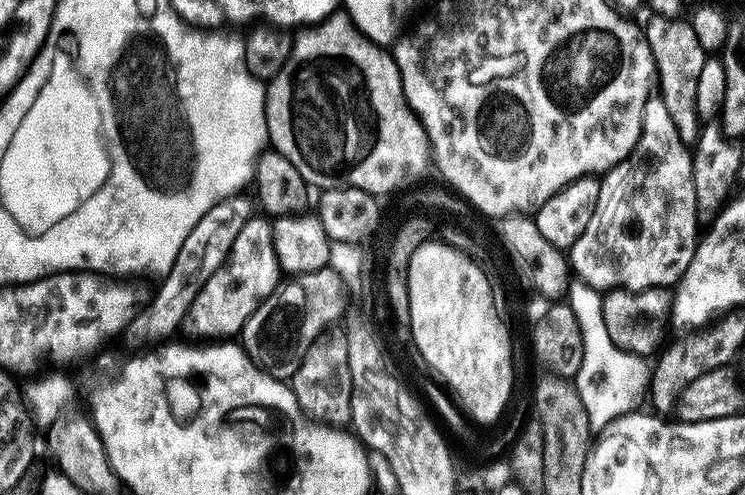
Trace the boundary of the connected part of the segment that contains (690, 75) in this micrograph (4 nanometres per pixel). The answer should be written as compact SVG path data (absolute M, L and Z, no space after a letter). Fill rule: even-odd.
M655 14L649 17L648 25L645 23L642 31L654 54L658 94L662 102L666 102L666 110L674 121L682 142L687 146L695 145L700 137L702 121L698 114L698 102L694 102L694 97L698 95L698 74L702 71L706 53L687 19Z

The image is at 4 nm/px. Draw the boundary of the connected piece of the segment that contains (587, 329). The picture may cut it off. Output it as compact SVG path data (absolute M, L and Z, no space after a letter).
M576 278L569 283L566 302L574 310L582 330L582 366L574 377L574 385L582 404L586 408L589 426L593 433L603 432L604 427L627 412L635 412L641 407L640 399L645 399L650 388L650 364L643 356L622 350L610 338L606 330L606 318L602 316L604 298L599 288L591 288L583 280Z

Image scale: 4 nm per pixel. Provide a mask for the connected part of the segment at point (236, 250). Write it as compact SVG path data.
M260 214L253 215L234 240L227 262L210 278L210 282L206 282L206 286L202 286L202 290L198 290L198 298L194 298L190 310L184 316L183 327L188 328L192 335L189 337L204 342L224 342L239 337L250 314L258 310L261 302L281 282L278 254L274 254L272 220Z

